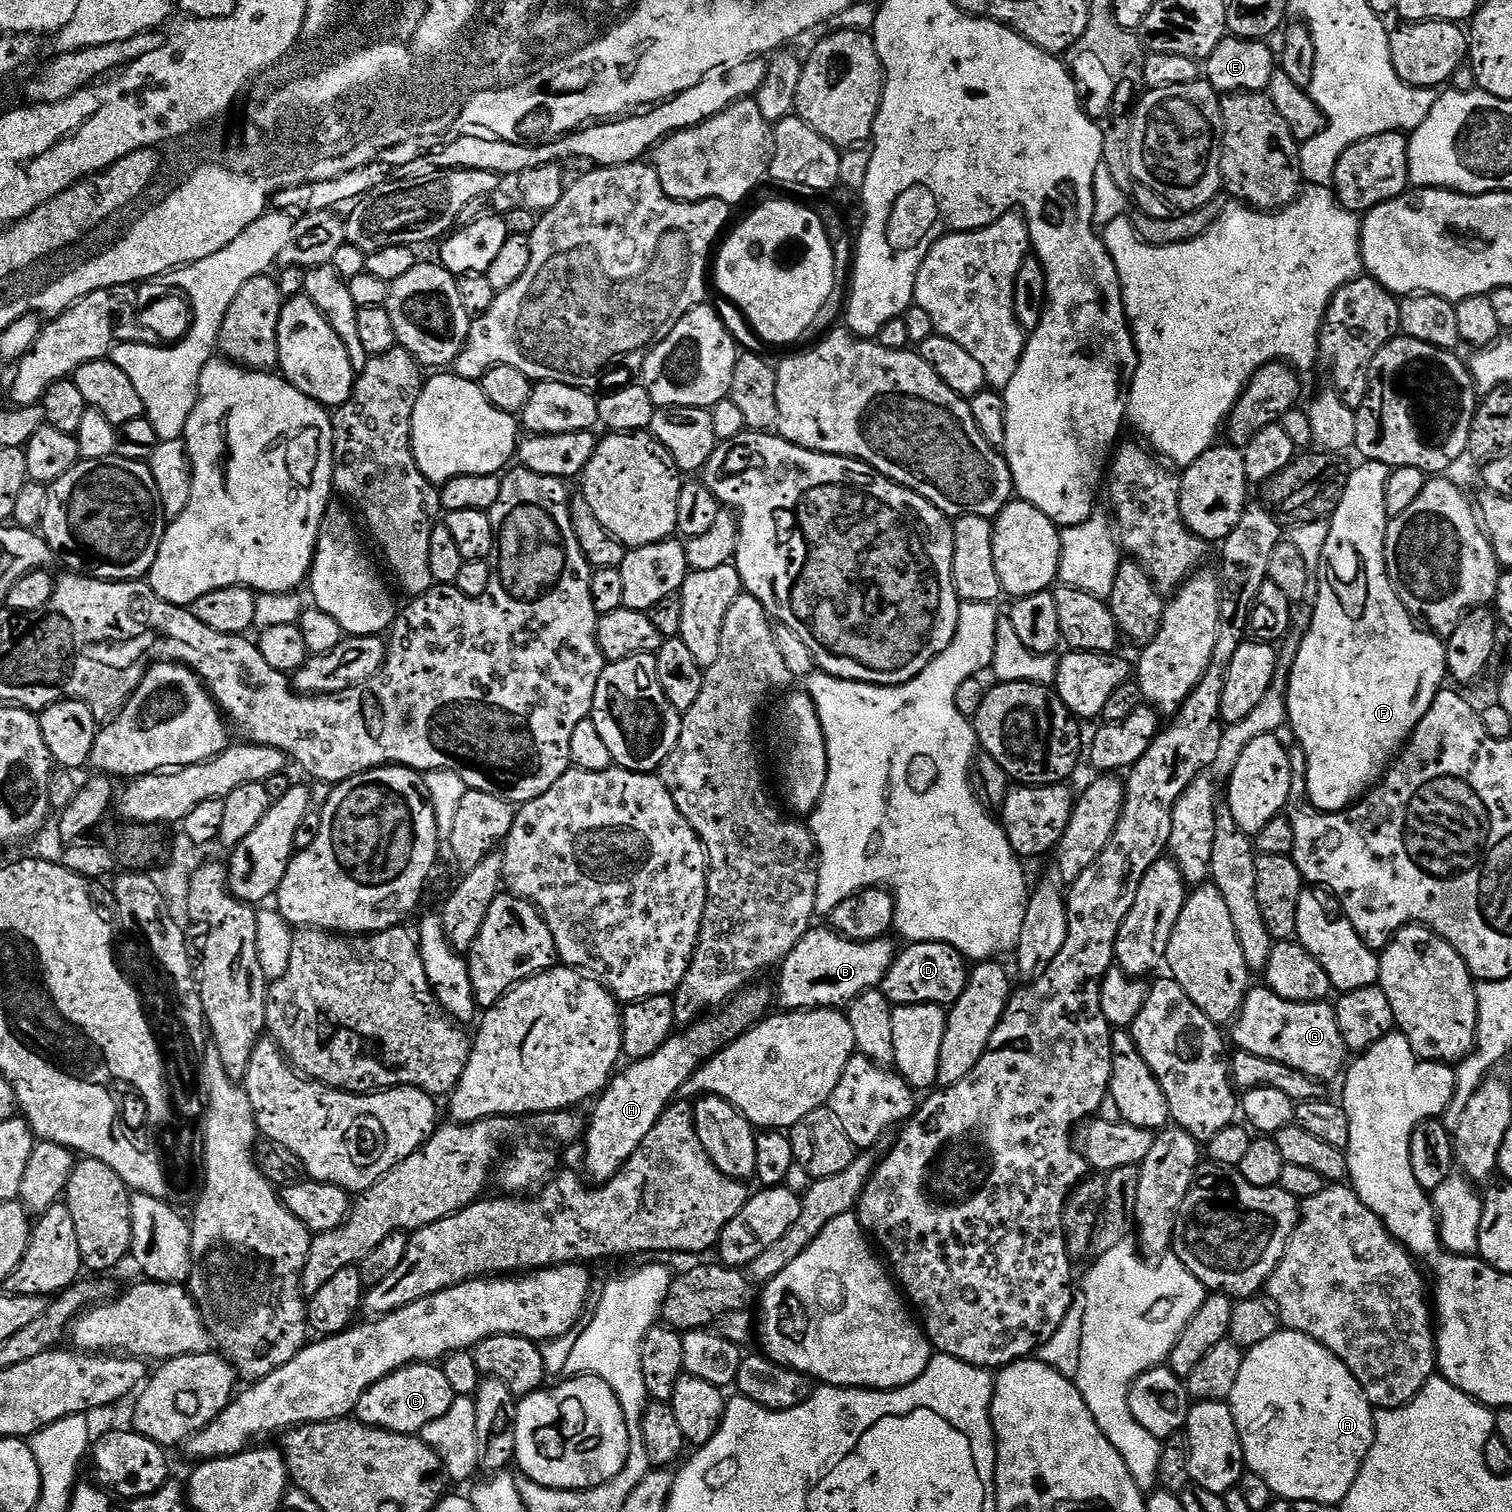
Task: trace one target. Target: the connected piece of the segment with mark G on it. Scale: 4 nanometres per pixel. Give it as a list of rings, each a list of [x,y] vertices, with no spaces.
[[[1252,986],[1248,989],[1248,996],[1230,1031],[1231,1043],[1233,1040],[1239,1051],[1282,1062],[1315,1080],[1329,1082],[1345,1071],[1344,1039],[1338,1026],[1335,1007],[1331,1003],[1299,1004],[1278,998],[1278,994],[1274,994],[1267,986]]]

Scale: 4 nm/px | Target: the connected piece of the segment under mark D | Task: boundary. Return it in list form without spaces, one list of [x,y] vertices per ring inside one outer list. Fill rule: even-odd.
[[[926,942],[909,943],[908,949],[897,955],[896,961],[886,974],[882,991],[894,1006],[902,1004],[939,1004],[951,1006],[956,1003],[968,985],[969,961],[954,946]]]

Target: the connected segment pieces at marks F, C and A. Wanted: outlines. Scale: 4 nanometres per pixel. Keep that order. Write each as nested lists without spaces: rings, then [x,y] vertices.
[[[1364,460],[1356,469],[1347,473],[1344,481],[1344,493],[1338,506],[1332,510],[1328,520],[1328,537],[1324,553],[1318,569],[1318,587],[1314,592],[1313,622],[1310,630],[1298,651],[1297,661],[1289,674],[1288,686],[1288,721],[1290,729],[1296,735],[1295,743],[1306,754],[1308,763],[1308,799],[1320,812],[1343,812],[1357,803],[1383,777],[1386,769],[1393,763],[1394,757],[1412,737],[1412,731],[1422,722],[1426,710],[1434,702],[1436,695],[1445,687],[1444,680],[1448,676],[1448,649],[1445,641],[1431,630],[1425,630],[1414,619],[1413,613],[1406,610],[1404,603],[1398,598],[1394,586],[1386,570],[1384,543],[1388,533],[1389,515],[1386,510],[1386,482],[1390,469],[1382,462]]]
[[[408,1364],[382,1378],[362,1398],[358,1398],[355,1419],[371,1428],[381,1428],[394,1434],[414,1436],[430,1422],[442,1418],[456,1401],[457,1395],[447,1382],[443,1370],[436,1364]]]
[[[1287,1330],[1278,1331],[1270,1338],[1258,1342],[1258,1346],[1245,1351],[1242,1371],[1238,1373],[1238,1382],[1234,1386],[1234,1394],[1230,1403],[1234,1422],[1238,1426],[1247,1471],[1258,1474],[1258,1478],[1262,1478],[1262,1482],[1266,1482],[1266,1486],[1270,1486],[1273,1497],[1281,1500],[1309,1500],[1319,1504],[1337,1506],[1344,1503],[1346,1494],[1350,1494],[1350,1486],[1354,1486],[1354,1482],[1364,1465],[1364,1460],[1370,1454],[1370,1446],[1376,1437],[1376,1417],[1372,1404],[1366,1398],[1366,1394],[1360,1383],[1354,1378],[1354,1374],[1350,1374],[1348,1367],[1334,1354],[1330,1354],[1330,1350],[1326,1350],[1326,1346],[1314,1342],[1314,1338],[1310,1338],[1306,1334]]]

